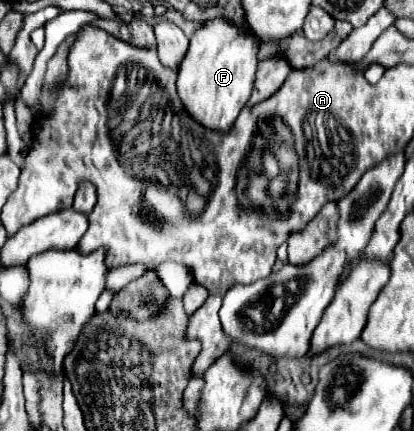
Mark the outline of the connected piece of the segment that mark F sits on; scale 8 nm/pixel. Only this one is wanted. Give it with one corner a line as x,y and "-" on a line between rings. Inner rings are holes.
224,19
208,21
194,33
176,81
178,97
194,121
212,131
230,131
252,93
258,63
256,41

